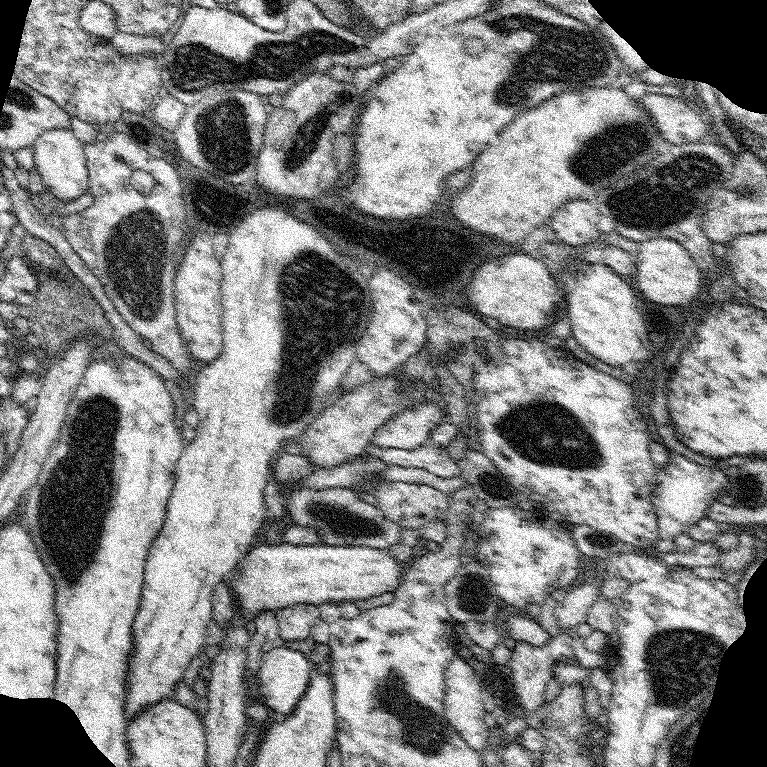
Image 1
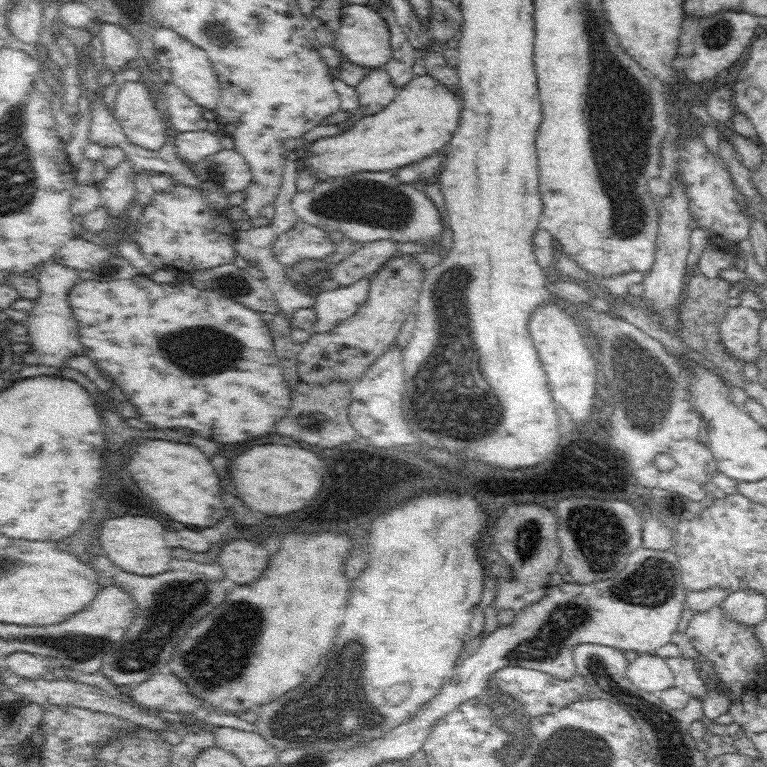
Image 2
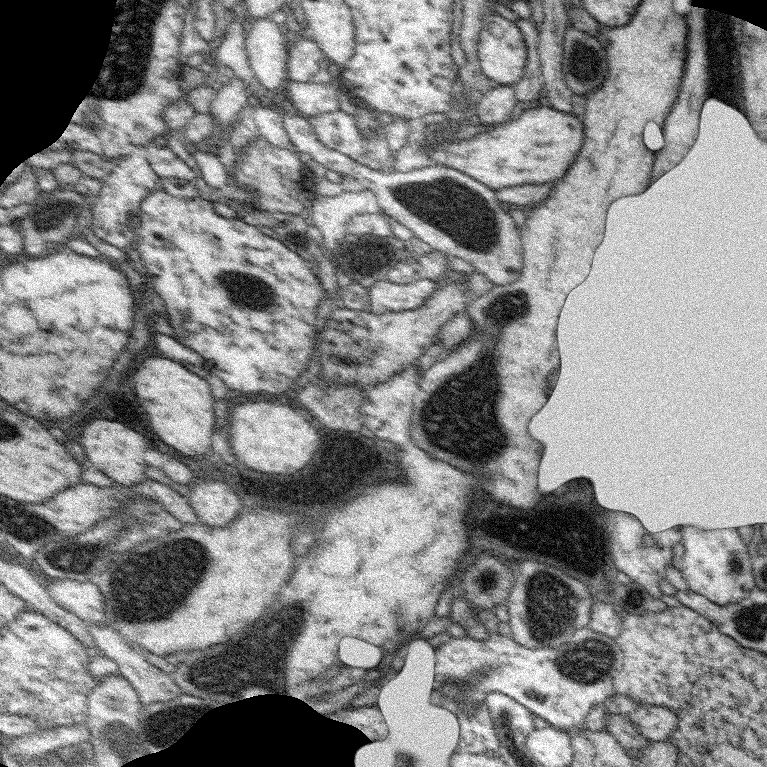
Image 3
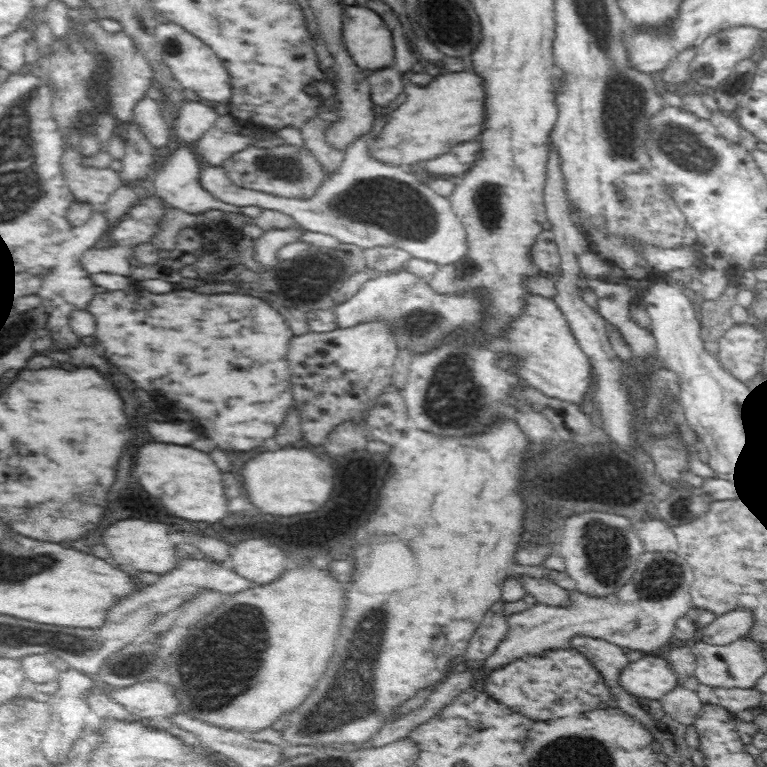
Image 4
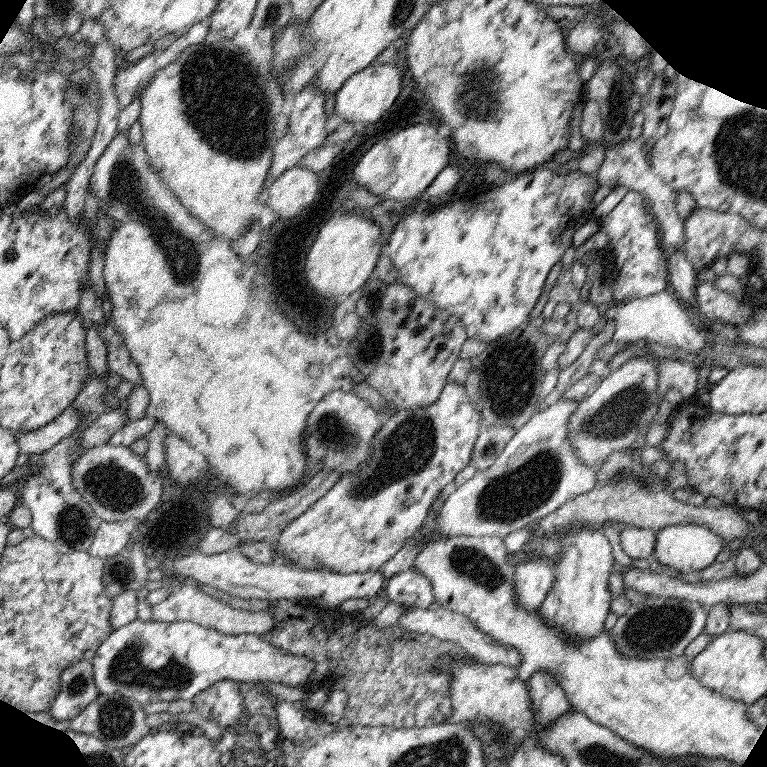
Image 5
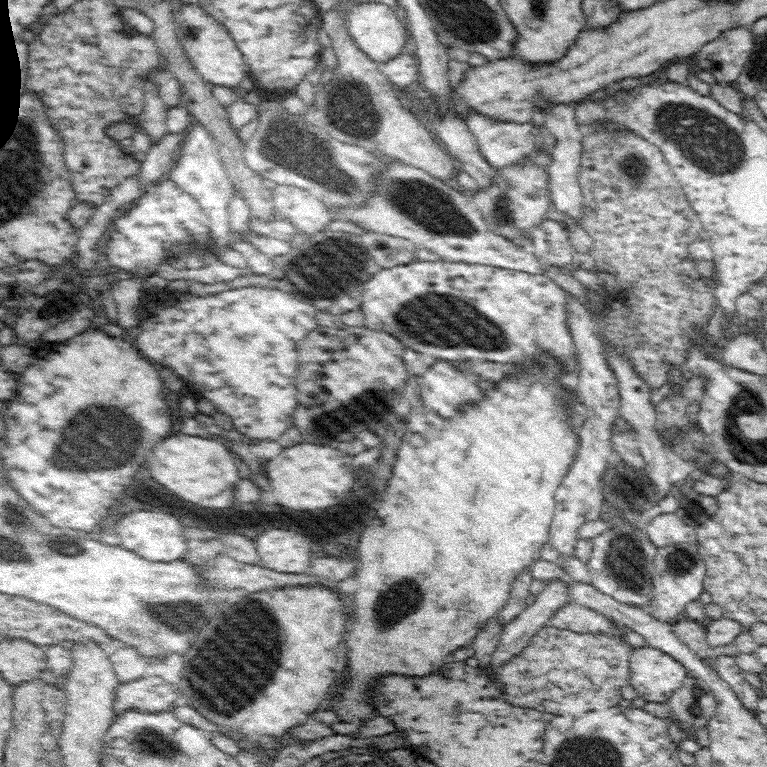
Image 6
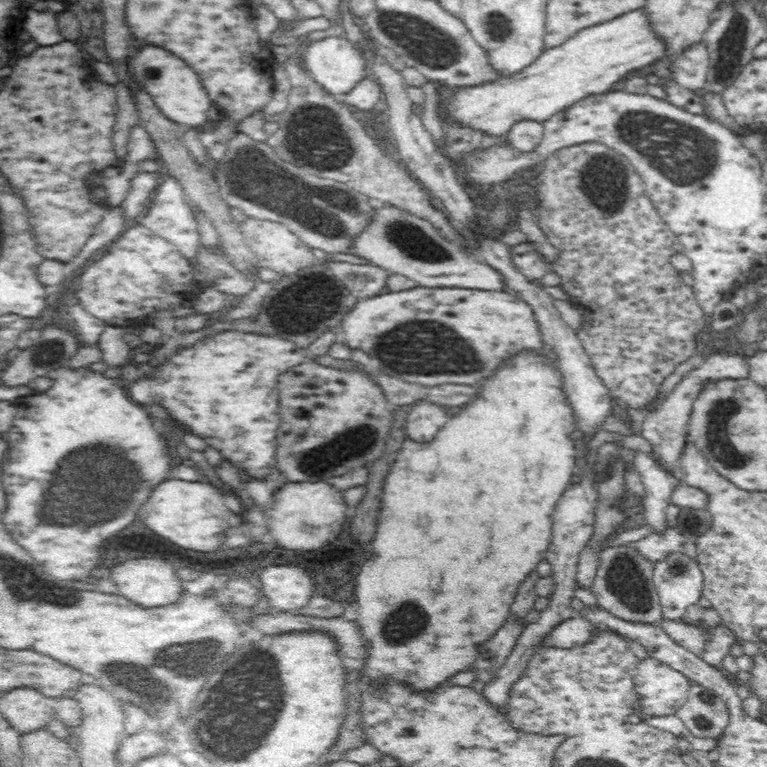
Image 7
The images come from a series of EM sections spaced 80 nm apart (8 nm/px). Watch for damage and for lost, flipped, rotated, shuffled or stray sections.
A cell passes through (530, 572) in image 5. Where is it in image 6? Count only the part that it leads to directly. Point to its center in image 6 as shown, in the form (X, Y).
(504, 144)

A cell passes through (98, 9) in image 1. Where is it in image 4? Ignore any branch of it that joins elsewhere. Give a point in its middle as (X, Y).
(732, 627)

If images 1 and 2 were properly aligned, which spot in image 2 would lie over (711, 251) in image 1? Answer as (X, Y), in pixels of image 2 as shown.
(98, 578)

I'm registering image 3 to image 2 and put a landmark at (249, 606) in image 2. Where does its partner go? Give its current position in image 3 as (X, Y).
(198, 545)

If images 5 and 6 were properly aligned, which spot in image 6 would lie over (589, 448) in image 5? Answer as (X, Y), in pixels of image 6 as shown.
(341, 163)

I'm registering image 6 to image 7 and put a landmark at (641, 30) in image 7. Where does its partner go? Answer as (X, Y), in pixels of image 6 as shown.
(685, 21)

